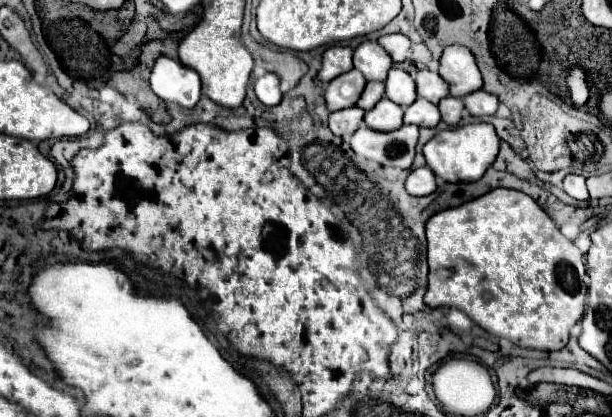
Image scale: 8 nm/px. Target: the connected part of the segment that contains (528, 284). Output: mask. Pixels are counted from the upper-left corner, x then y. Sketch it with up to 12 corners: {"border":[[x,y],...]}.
{"border":[[532,197],[432,215],[428,307],[558,351],[584,255]]}

